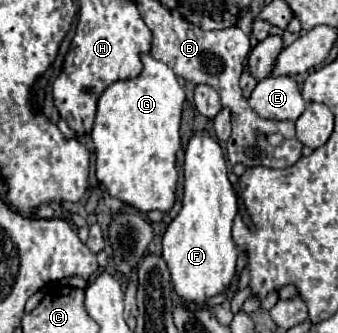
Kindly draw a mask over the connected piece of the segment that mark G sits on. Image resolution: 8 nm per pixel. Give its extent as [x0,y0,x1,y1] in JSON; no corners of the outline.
[92,53,184,213]

